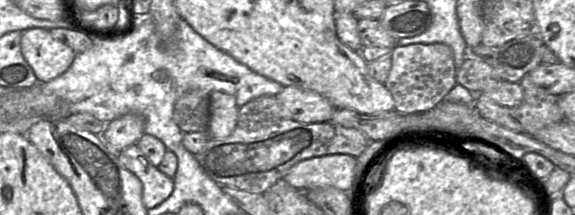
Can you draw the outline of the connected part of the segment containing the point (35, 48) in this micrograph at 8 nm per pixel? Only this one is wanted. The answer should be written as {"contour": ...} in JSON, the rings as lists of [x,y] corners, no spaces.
{"contour":[[[45,28],[25,30],[21,38],[21,50],[38,83],[46,83],[62,75],[77,55],[72,48]]]}

